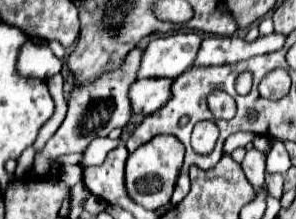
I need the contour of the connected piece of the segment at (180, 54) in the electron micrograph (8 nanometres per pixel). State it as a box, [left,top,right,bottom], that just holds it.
[139,32,201,78]

